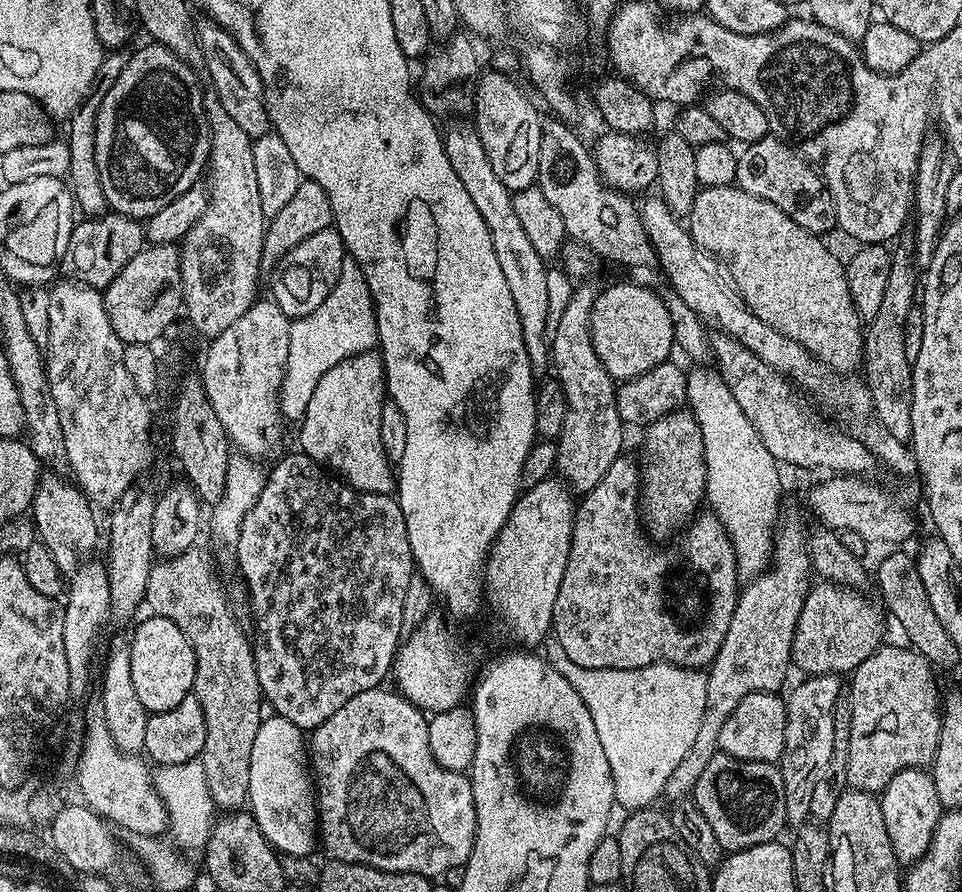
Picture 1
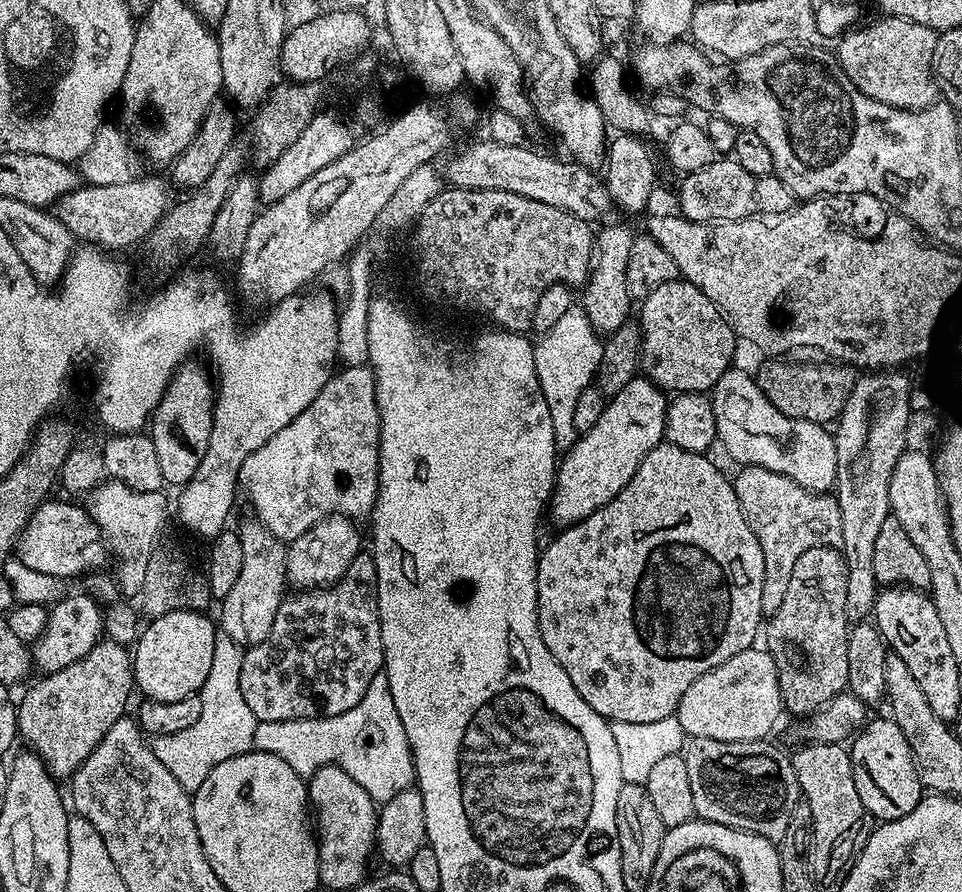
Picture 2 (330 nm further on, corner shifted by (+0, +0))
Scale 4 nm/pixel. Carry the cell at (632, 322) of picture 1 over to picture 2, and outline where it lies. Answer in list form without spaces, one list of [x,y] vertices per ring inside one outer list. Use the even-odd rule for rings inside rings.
[[[677,278],[670,282],[662,282],[651,294],[644,297],[639,305],[640,317],[640,366],[643,373],[652,383],[664,389],[668,394],[681,392],[707,393],[722,378],[722,374],[733,367],[732,355],[736,352],[738,337],[732,327],[722,318],[718,306],[698,290],[698,286],[691,284],[689,280]]]

